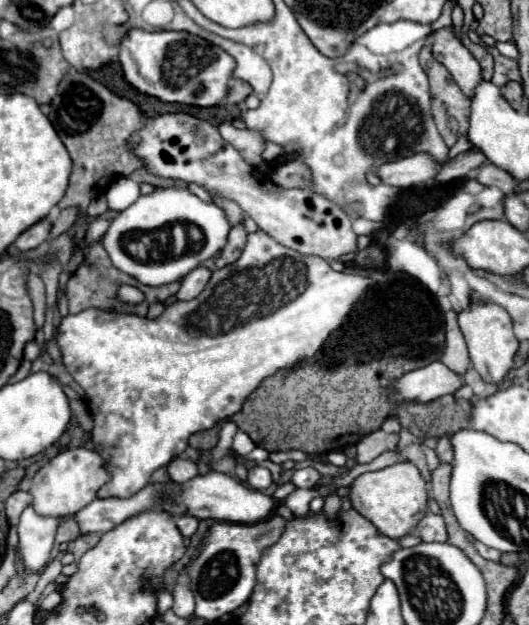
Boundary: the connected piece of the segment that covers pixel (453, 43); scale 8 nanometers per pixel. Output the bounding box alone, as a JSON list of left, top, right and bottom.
[431,27,481,97]

